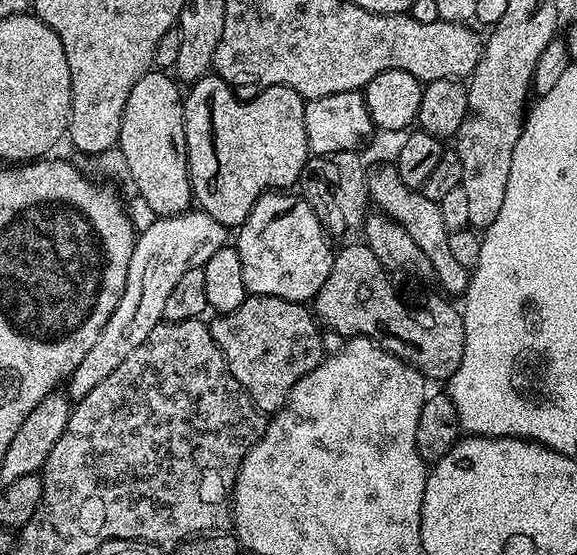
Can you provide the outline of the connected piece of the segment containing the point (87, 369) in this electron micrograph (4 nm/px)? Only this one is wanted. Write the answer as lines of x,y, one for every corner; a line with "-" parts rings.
203,211
156,217
144,230
139,230
118,307
114,307
114,313
106,319
106,327
102,327
102,335
98,335
98,343
86,351
86,359
78,363
66,382
67,396
73,402
90,395
90,391
94,391
94,387
98,387
98,383
102,383
102,379
106,379
106,375
110,375
110,371
114,371
114,367
118,367
118,363
122,363
122,359
126,359
126,355
130,355
130,351
134,351
134,347
138,347
138,343
142,343
142,339
146,339
146,335
164,321
166,299
170,291
174,291
178,279
182,279
186,271
203,269
206,259
210,259
210,255
229,240
228,233
222,223

